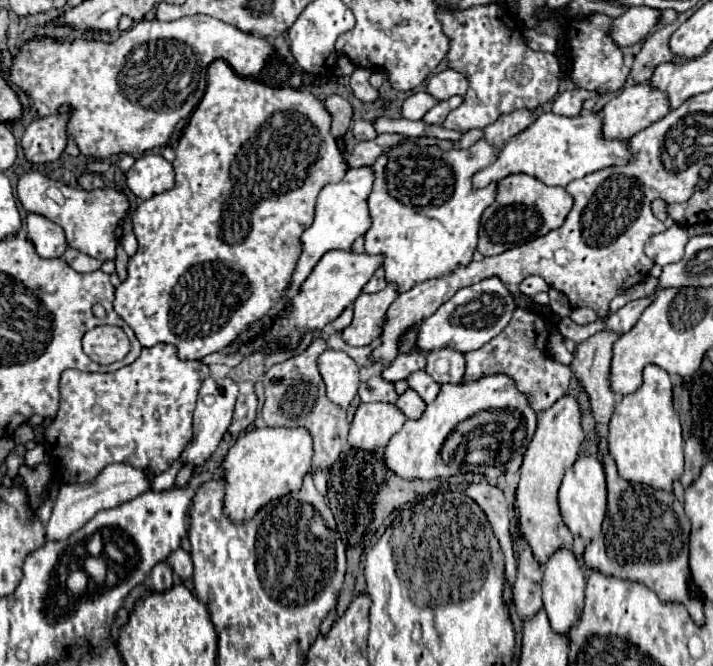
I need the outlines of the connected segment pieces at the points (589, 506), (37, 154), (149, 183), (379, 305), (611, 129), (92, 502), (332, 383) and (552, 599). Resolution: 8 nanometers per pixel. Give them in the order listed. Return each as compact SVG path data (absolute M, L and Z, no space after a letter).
M580 456L572 468L566 470L560 492L560 512L574 536L582 536L584 540L594 540L600 534L602 520L606 514L606 474L598 456Z
M62 104L62 108L58 108L56 114L36 118L26 128L20 144L24 148L24 156L30 162L40 164L40 162L58 160L58 156L66 148L66 140L68 140L66 128L70 114L72 114L70 104Z
M144 154L128 170L126 184L138 198L152 198L154 194L174 186L172 164L166 162L160 154Z
M388 284L376 294L360 294L354 302L354 320L342 330L342 336L352 346L366 346L382 334L386 312L398 298L398 286Z
M650 82L626 86L626 88L618 90L616 96L600 110L600 114L604 118L602 132L604 132L606 138L628 140L634 134L638 134L640 130L644 130L650 124L654 124L660 118L664 118L668 112L670 112L670 100L668 100L668 96L664 92L658 92L658 88L654 88Z
M110 464L106 466L92 482L84 484L68 484L60 488L60 494L56 498L56 504L52 508L52 516L46 524L46 540L66 540L70 534L74 534L86 520L90 520L100 510L116 508L128 500L134 500L136 496L148 492L152 488L154 470L148 468L134 468L130 464Z
M328 348L318 356L318 370L326 384L328 398L338 406L348 408L360 386L358 364L346 352Z
M560 548L550 556L550 560L544 564L544 580L542 580L542 598L544 598L544 610L550 618L550 626L558 634L568 634L570 626L578 620L582 606L584 606L584 572L580 564L576 562L576 556L570 548Z

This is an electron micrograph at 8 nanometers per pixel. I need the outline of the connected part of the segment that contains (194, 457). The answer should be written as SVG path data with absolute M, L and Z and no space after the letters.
M206 378L204 380L204 384L198 392L198 404L194 410L194 438L182 454L184 462L194 462L196 466L200 466L206 458L210 458L214 454L214 450L218 448L218 444L222 442L224 434L228 432L228 428L232 424L236 396L238 396L238 384L232 378L218 378L218 380Z

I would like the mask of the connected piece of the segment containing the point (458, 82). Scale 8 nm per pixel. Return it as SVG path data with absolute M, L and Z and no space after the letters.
M446 68L438 74L434 74L428 80L428 88L426 88L436 100L446 100L450 96L464 96L468 90L468 80L466 76L462 76L462 72L454 70L454 68Z

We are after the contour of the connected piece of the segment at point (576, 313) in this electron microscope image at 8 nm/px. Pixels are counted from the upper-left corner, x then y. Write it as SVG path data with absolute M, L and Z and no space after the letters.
M574 308L572 314L570 314L570 318L572 318L576 324L580 324L580 326L586 326L586 324L598 320L596 312L590 310L590 308Z

